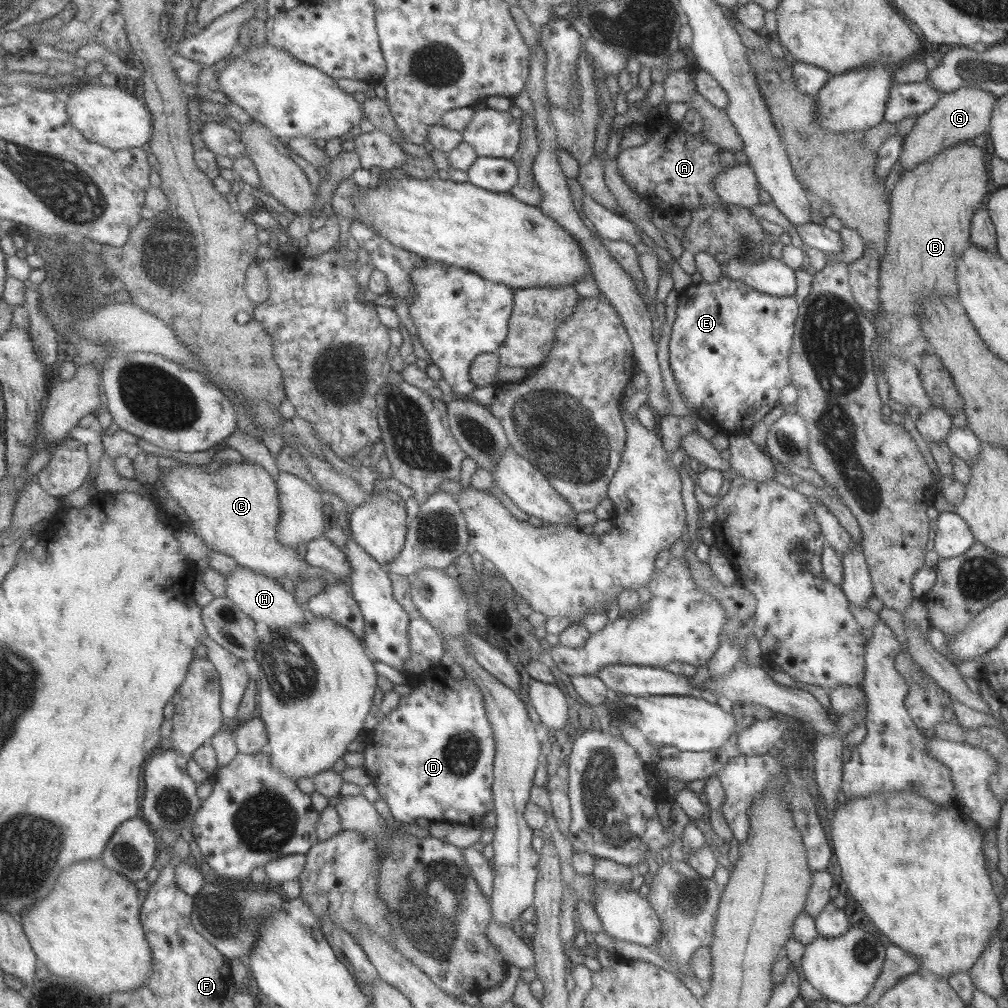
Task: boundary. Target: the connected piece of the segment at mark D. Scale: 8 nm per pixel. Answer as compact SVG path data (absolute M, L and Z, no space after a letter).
M444 666L436 667L433 674L425 674L423 682L403 696L399 706L385 715L367 736L365 766L374 779L379 798L389 804L397 822L411 824L423 818L432 824L448 821L471 825L473 820L483 820L485 814L496 810L494 762L497 741L487 715L486 698L473 677L455 678Z

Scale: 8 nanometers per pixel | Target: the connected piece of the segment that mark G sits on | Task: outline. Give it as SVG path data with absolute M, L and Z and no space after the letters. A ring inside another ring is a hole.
M974 86L959 87L941 95L937 103L925 113L916 117L915 124L903 138L899 156L899 176L927 158L947 149L955 143L967 141L989 130L989 118L997 98L981 88Z

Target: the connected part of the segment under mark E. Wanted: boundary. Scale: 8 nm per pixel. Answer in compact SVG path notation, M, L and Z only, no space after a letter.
M717 278L715 282L703 282L702 280L697 284L690 283L685 286L679 293L677 293L677 310L675 321L671 330L671 338L668 343L668 364L670 365L672 376L677 385L679 394L684 396L684 399L691 404L697 416L714 426L717 433L721 434L725 431L724 436L728 437L739 433L748 433L754 424L765 416L777 403L779 390L785 385L790 384L790 371L788 366L790 347L792 346L792 337L794 334L794 323L798 316L799 303L798 300L792 297L773 297L767 295L753 288L749 288L747 284L739 280L731 280L731 278Z

